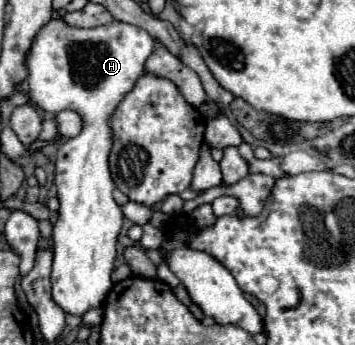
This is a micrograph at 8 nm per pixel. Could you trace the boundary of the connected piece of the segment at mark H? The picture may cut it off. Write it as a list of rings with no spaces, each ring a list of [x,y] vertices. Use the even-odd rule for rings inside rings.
[[[50,20],[38,34],[30,48],[26,66],[28,78],[18,90],[26,92],[30,100],[46,112],[60,112],[60,110],[76,110],[82,120],[84,128],[76,138],[68,138],[60,144],[56,154],[56,172],[54,182],[58,186],[60,198],[60,218],[52,230],[52,250],[54,250],[54,264],[52,264],[52,298],[54,302],[66,312],[74,316],[84,316],[90,308],[102,306],[112,280],[112,268],[116,258],[116,238],[122,228],[122,210],[112,198],[114,182],[108,170],[108,154],[112,148],[110,140],[110,116],[122,96],[134,88],[136,80],[144,74],[144,62],[152,54],[152,36],[132,24],[126,22],[112,22],[98,28],[70,28],[64,20]]]

